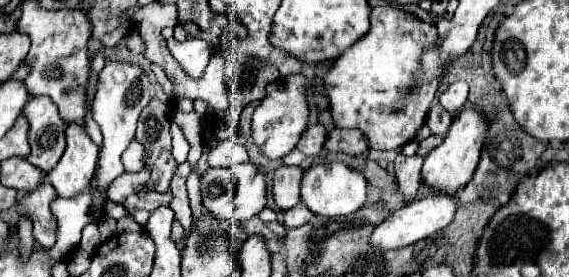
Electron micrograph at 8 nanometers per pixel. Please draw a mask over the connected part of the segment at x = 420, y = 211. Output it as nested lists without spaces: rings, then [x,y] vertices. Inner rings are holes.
[[[431,193],[419,201],[411,201],[401,209],[393,211],[381,225],[375,227],[375,231],[369,237],[369,243],[373,245],[375,251],[391,251],[391,249],[413,245],[447,227],[453,221],[455,209],[457,209],[457,197],[445,193]]]

